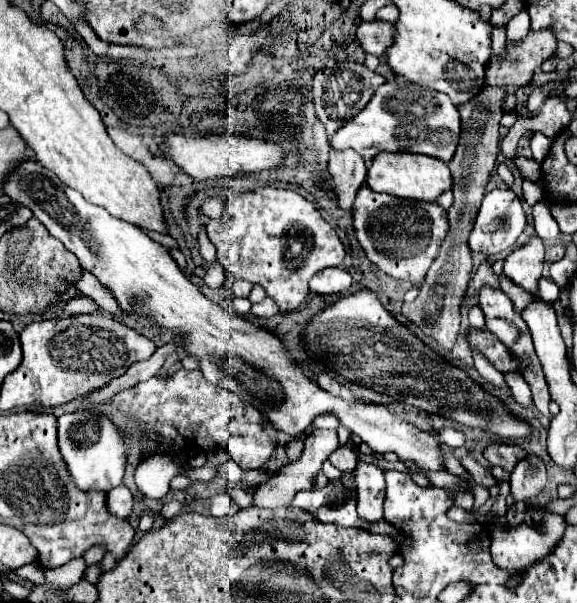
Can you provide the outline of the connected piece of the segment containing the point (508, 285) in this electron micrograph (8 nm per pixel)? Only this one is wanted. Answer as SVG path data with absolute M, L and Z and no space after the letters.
M500 274L498 280L500 280L500 290L512 300L512 304L516 306L516 310L522 312L526 308L526 302L530 302L530 294L526 294L526 290L522 290L514 282L510 282L510 278L506 274Z

